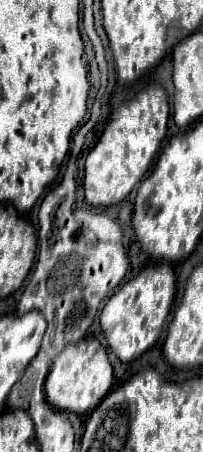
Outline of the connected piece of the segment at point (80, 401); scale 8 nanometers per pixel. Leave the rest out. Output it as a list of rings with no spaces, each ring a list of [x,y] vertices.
[[[86,337],[78,341],[76,345],[66,347],[66,351],[62,351],[58,359],[54,361],[44,383],[46,399],[58,411],[86,415],[94,411],[94,407],[98,407],[98,403],[110,393],[112,377],[114,377],[114,369],[112,369],[106,349],[94,337]]]

